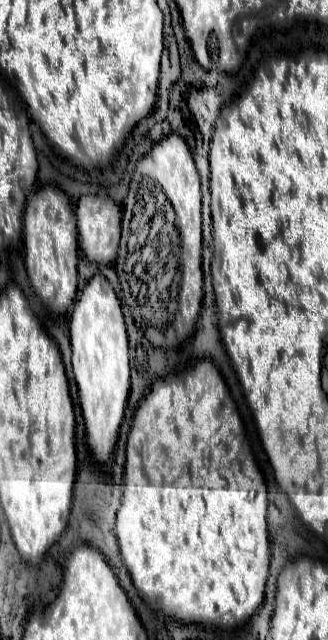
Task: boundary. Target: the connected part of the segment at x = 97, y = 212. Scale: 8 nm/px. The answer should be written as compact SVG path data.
M87 195L77 203L79 249L91 263L109 265L117 257L121 237L121 209L109 197Z

